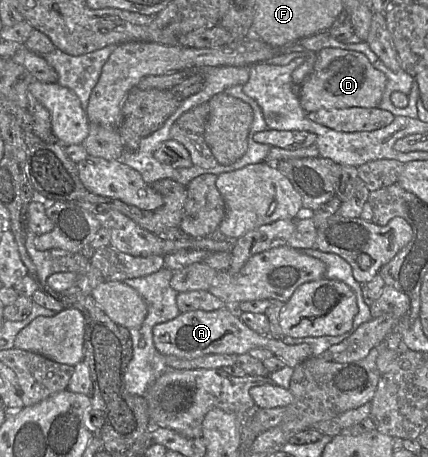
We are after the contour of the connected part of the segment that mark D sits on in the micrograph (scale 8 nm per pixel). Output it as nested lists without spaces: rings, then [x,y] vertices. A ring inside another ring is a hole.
[[[327,47],[316,55],[313,72],[298,87],[300,105],[307,113],[320,109],[378,107],[387,83],[384,73],[377,70],[361,52]]]

